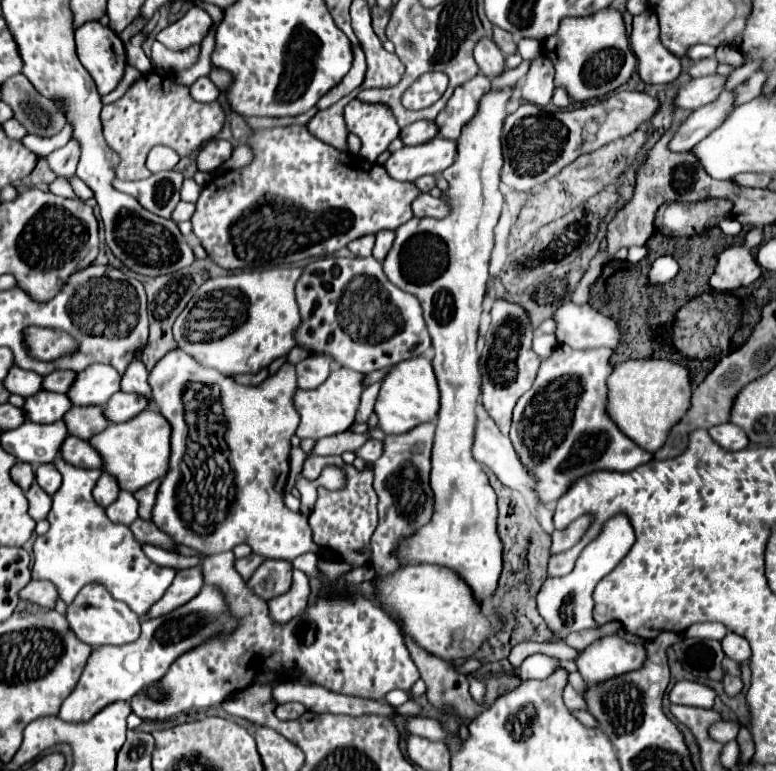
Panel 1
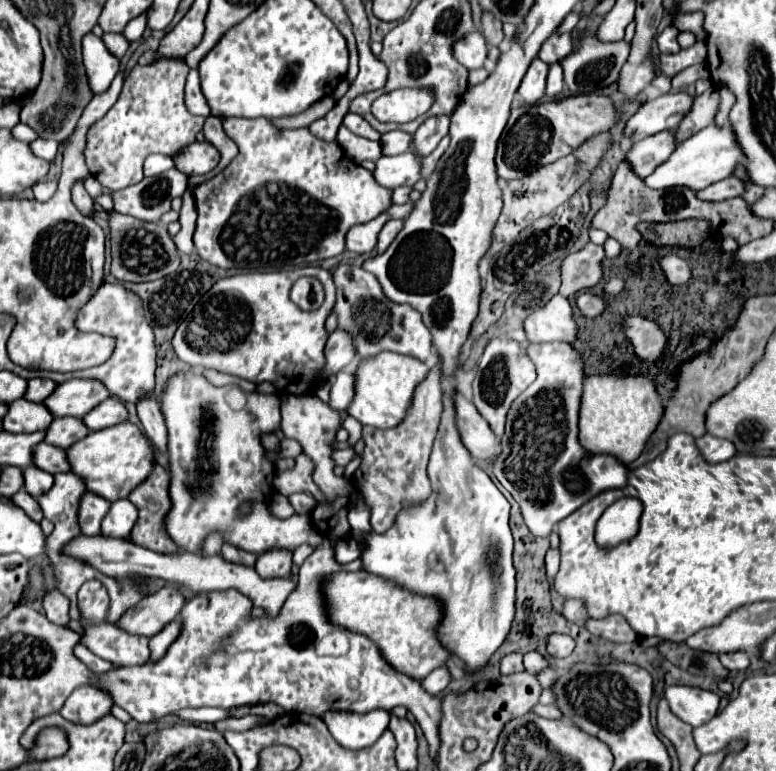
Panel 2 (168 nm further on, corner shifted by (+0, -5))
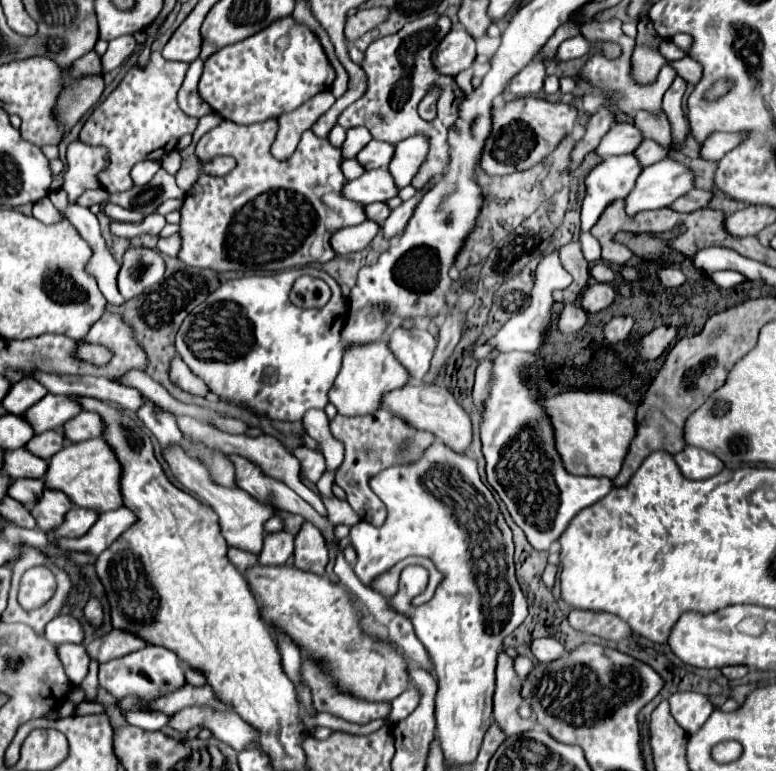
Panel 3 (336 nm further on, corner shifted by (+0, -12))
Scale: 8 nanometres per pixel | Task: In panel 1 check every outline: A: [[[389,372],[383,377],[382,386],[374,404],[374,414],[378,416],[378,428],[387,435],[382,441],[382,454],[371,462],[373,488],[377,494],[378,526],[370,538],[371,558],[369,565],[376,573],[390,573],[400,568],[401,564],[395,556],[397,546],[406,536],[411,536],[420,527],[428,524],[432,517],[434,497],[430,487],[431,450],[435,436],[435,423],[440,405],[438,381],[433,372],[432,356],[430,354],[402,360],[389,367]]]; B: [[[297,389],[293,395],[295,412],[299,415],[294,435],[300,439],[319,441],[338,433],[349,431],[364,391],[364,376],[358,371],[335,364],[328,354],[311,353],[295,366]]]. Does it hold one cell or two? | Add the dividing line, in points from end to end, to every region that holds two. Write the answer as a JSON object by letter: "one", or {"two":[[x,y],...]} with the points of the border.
{"A":{"two":[[435,422],[426,420],[402,433],[390,433],[387,435]]},"B":{"two":[[334,363],[329,374],[321,383],[310,389],[297,388]]}}

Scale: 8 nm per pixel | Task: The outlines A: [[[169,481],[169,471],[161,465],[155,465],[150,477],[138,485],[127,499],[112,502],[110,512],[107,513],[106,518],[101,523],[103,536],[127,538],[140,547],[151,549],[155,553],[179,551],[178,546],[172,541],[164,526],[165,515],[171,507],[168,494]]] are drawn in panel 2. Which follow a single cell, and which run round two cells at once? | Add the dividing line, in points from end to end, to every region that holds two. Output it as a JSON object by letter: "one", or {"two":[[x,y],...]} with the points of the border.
{"A":{"two":[[127,497],[138,513],[127,538]]}}

